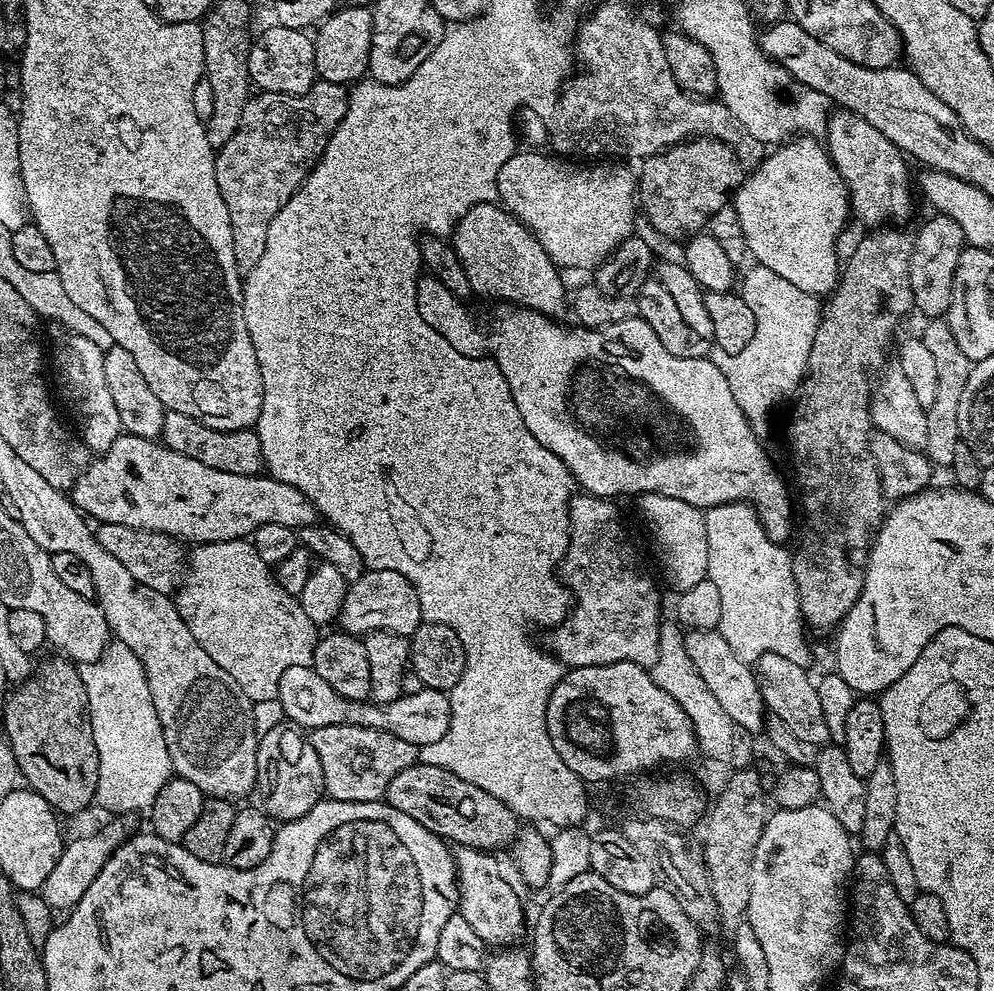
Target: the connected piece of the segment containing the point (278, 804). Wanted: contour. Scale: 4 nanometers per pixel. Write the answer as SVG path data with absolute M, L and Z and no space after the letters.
M279 722L273 728L263 729L256 746L256 787L260 792L259 803L264 813L276 822L287 822L302 818L325 795L322 778L322 762L318 762L318 754L314 754L311 739L301 729L288 722Z

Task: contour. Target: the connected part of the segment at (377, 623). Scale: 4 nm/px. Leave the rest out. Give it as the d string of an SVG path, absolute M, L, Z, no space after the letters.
M365 570L356 580L351 581L348 592L344 595L342 610L338 617L338 624L345 632L353 634L367 634L369 632L391 632L393 636L411 637L420 627L422 617L420 603L414 586L402 574L394 570Z

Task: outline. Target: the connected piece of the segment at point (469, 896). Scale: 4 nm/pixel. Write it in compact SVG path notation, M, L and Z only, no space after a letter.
M463 846L457 847L454 852L454 859L456 861L456 867L458 869L458 914L462 918L466 918L466 922L470 922L470 927L478 933L478 938L482 938L485 945L488 945L492 948L505 948L505 947L511 947L512 945L515 945L519 940L517 940L523 930L525 933L526 930L526 924L524 928L524 908L522 906L522 902L517 894L517 892L514 890L513 886L504 878L500 866L498 864L498 860L496 857L497 855L494 855L493 853L490 853L486 850L481 850L478 848L465 848Z

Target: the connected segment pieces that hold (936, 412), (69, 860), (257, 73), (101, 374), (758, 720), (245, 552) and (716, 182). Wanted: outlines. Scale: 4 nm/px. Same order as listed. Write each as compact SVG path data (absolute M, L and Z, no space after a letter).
M928 318L923 323L924 329L918 332L918 338L922 342L926 342L930 354L934 354L934 367L938 374L938 386L935 391L934 402L927 409L928 413L926 414L926 446L923 451L933 465L950 466L954 462L954 449L962 443L958 430L958 402L962 398L966 378L970 378L973 361L968 360L966 354L962 354L947 319Z
M130 814L119 815L109 819L100 830L94 834L86 834L65 845L62 854L59 856L58 862L47 875L45 882L40 889L40 895L47 902L49 909L58 912L69 911L74 905L81 900L82 894L89 889L91 882L98 876L99 870L109 860L110 854L120 844L124 843L131 835L133 835L135 817Z
M271 27L251 41L248 49L248 80L261 92L277 92L289 97L302 96L318 79L313 37L298 28Z
M73 332L60 334L56 340L57 348L50 352L50 364L56 367L56 380L60 383L60 392L66 403L72 407L72 416L76 419L78 435L88 447L89 453L105 452L122 434L118 406L106 386L105 349L94 346L87 338Z
M719 630L685 631L684 645L686 654L690 654L690 662L694 662L694 670L698 670L702 682L706 682L706 690L718 698L722 710L730 714L733 724L744 726L753 734L763 733L766 728L766 709L753 665L742 662L742 658L730 650L730 645Z
M251 539L198 544L191 551L186 560L186 571L174 592L176 608L180 611L180 617L186 622L190 634L194 634L194 638L202 646L202 650L206 650L206 654L210 654L210 658L214 658L214 662L218 662L218 666L222 670L226 670L226 674L230 674L230 678L234 678L234 682L238 682L242 694L248 701L256 706L266 703L267 700L275 701L278 694L278 682L282 678L282 674L286 670L290 670L290 666L311 665L314 646L318 639L318 625L310 622L310 618L306 618L306 610L302 610L299 599L291 596L281 584L276 583L273 569L266 562L262 562L262 558L258 558L258 550L253 546Z
M694 136L690 140L683 140L681 144L675 144L672 148L665 148L657 156L649 156L638 168L638 204L648 215L648 224L660 236L684 236L691 237L699 233L700 228L715 212L724 208L724 203L729 203L730 193L741 183L740 172L741 157L735 147L724 143L723 140L715 140L712 136Z

